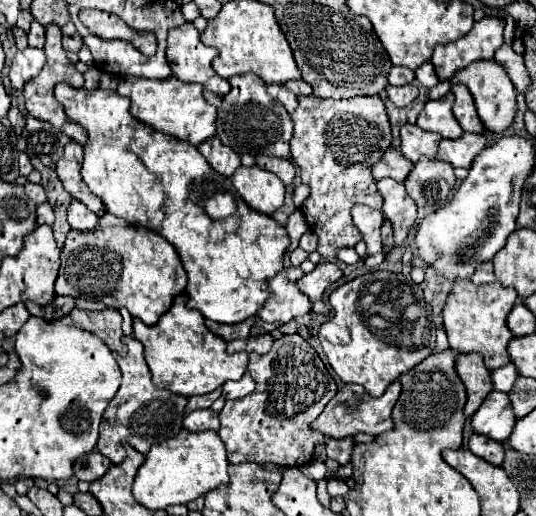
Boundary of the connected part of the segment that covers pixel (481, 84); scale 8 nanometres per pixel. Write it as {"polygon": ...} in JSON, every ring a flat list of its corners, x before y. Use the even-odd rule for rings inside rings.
{"polygon":[[480,60,478,64,470,64,470,68,464,68,462,72,458,72,450,82,452,84,460,82,460,84,466,84,470,88,470,92,476,100,476,110,478,110,478,116,484,124,484,130,500,134,512,126,516,110,518,110,516,90,514,90,510,76,502,68,502,64,498,64,494,60]]}

